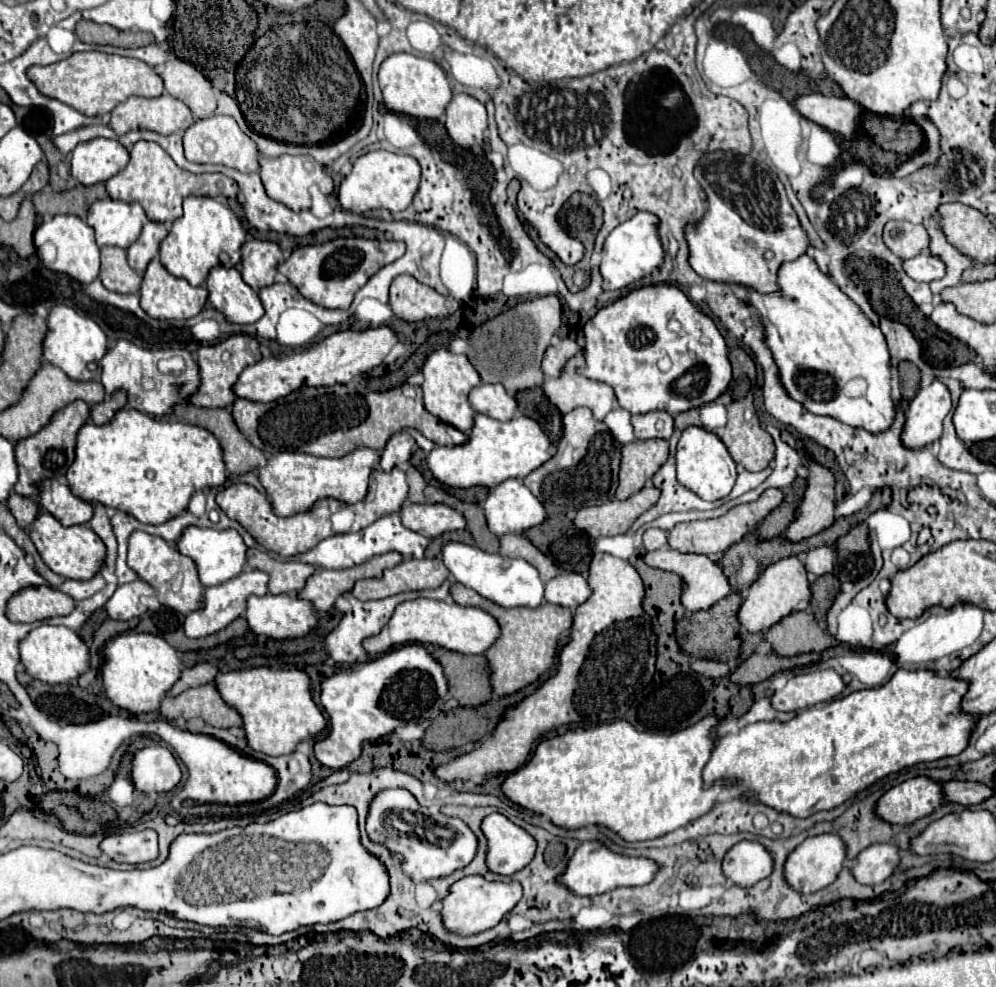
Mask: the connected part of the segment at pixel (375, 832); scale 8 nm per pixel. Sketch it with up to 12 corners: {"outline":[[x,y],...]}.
{"outline":[[407,789],[369,801],[369,839],[415,883],[451,875],[477,851],[461,819]]}

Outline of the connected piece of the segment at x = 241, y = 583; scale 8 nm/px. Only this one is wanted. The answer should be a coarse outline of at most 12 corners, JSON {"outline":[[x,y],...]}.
{"outline":[[249,569],[207,587],[185,635],[213,635],[245,613],[249,595],[267,595],[267,573]]}

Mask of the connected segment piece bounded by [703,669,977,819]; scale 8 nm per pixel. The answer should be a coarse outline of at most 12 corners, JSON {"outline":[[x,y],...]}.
{"outline":[[899,669],[723,735],[703,769],[807,819],[957,755],[967,683]]}

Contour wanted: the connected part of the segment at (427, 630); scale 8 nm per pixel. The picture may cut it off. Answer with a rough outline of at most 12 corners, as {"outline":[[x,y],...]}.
{"outline":[[415,599],[401,603],[371,657],[403,643],[485,653],[499,621],[479,607]]}

